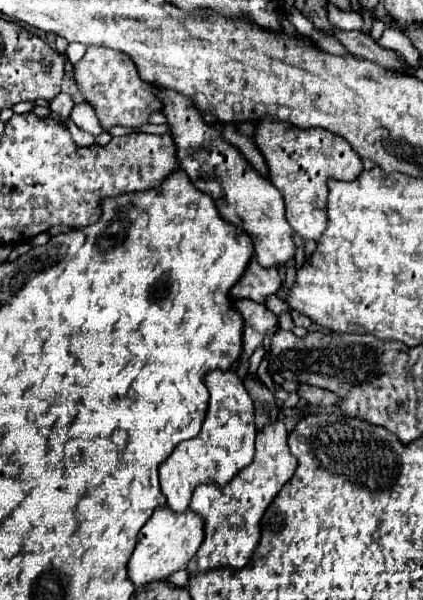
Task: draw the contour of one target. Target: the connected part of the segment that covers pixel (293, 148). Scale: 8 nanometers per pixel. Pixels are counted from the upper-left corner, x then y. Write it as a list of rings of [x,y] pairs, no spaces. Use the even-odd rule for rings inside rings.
[[[270,116],[258,120],[254,142],[266,158],[272,184],[284,196],[288,224],[302,238],[318,242],[328,226],[328,180],[356,180],[362,172],[360,156],[342,136],[332,136],[322,128],[302,130]]]

